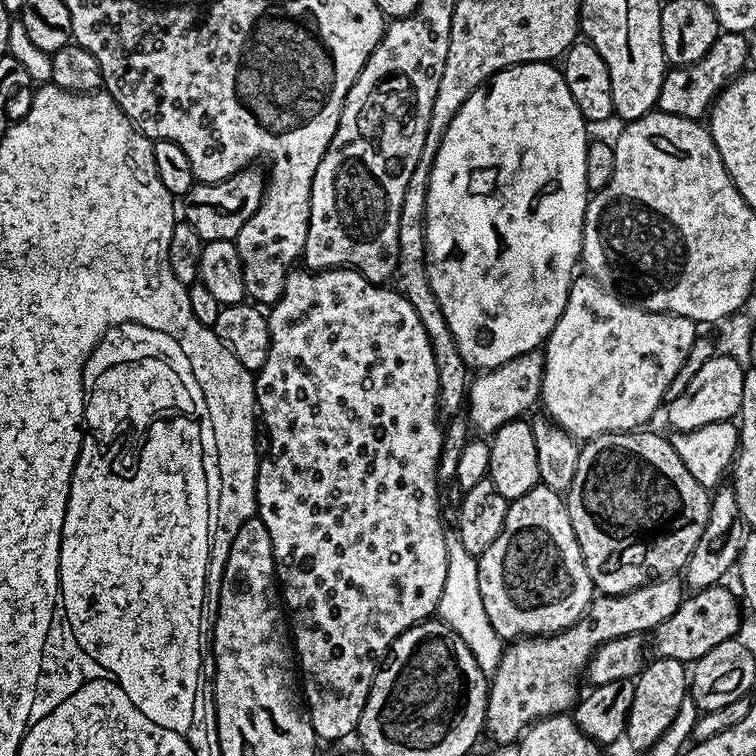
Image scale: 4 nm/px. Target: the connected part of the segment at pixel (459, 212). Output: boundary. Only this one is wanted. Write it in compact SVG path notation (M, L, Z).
M545 62L543 64L515 64L512 68L507 68L494 76L488 77L479 88L476 88L471 94L470 98L466 98L466 102L462 102L462 106L458 110L458 114L454 114L454 118L450 122L450 126L446 126L446 134L442 138L442 142L438 146L438 154L432 163L430 170L430 182L428 183L428 193L426 194L426 210L424 211L424 233L426 234L426 259L428 261L428 281L434 290L434 298L438 302L438 306L442 310L442 314L446 318L446 326L450 326L450 334L457 344L457 350L464 359L465 364L469 369L480 368L476 370L495 370L509 363L511 360L517 360L520 356L526 354L528 351L539 349L545 343L548 336L555 328L560 316L563 314L564 307L567 304L568 292L571 290L573 284L574 273L576 271L576 264L578 268L578 261L582 256L582 245L584 242L584 215L588 209L588 202L590 193L588 190L588 183L586 182L586 154L588 153L588 145L590 143L590 135L583 128L583 123L575 124L578 120L578 113L575 107L568 106L564 112L564 104L566 100L563 95L552 97L548 96L552 92L552 84L546 77L551 74L553 65Z

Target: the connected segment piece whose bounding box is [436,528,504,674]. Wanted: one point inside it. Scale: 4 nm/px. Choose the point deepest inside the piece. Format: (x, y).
(461, 607)

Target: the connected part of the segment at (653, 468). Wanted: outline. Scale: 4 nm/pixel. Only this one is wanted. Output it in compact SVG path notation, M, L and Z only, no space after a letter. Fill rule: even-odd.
M633 430L623 432L604 432L600 436L594 436L583 445L578 454L578 468L574 470L574 478L569 482L566 489L566 503L570 522L574 526L574 538L578 538L578 546L582 550L582 558L586 570L592 579L593 589L597 593L610 596L621 596L631 588L640 588L651 580L671 577L685 567L692 556L703 528L707 524L708 507L710 501L709 489L703 488L698 481L686 470L682 458L674 450L671 439L667 435L659 436L656 432L644 432L646 430Z

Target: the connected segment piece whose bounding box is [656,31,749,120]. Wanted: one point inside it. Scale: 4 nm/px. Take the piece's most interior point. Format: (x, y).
(688, 90)

